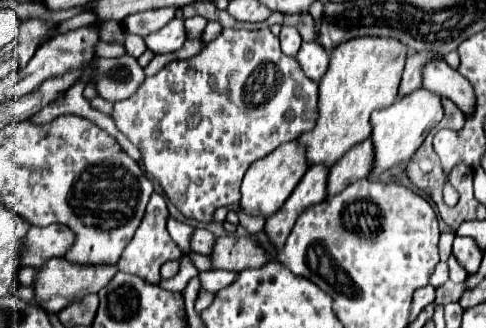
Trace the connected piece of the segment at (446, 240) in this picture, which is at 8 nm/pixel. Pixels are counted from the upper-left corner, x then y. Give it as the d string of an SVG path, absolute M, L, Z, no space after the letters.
M442 233L439 239L438 251L440 261L446 262L452 253L452 244L455 238L453 233Z

